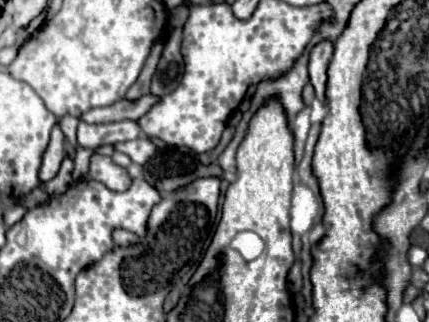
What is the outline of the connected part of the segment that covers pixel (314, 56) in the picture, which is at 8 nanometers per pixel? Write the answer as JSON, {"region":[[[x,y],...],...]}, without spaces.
{"region":[[[321,40],[311,48],[309,54],[309,80],[315,88],[315,96],[323,102],[325,100],[325,82],[327,82],[327,64],[333,54],[333,42]]]}

